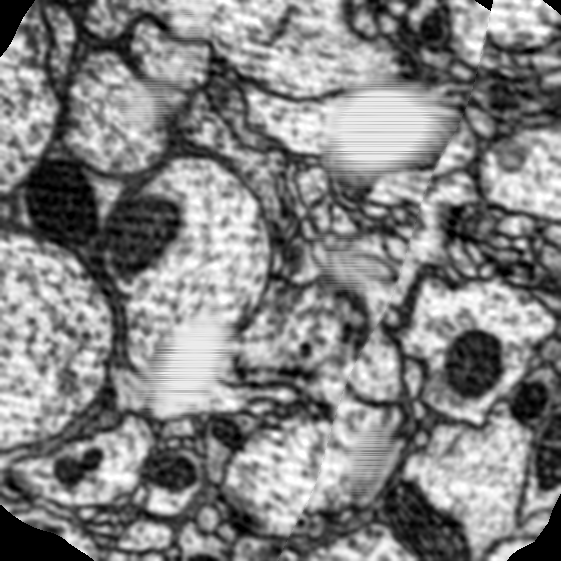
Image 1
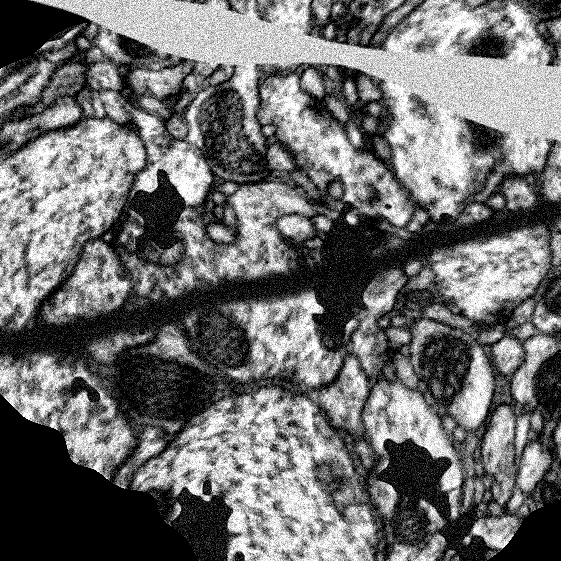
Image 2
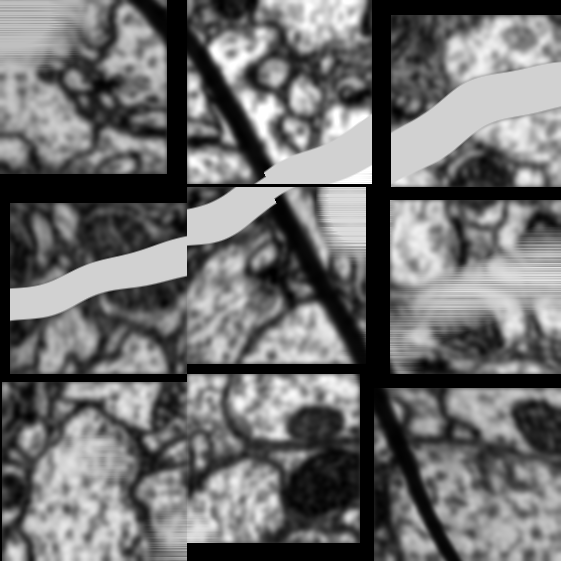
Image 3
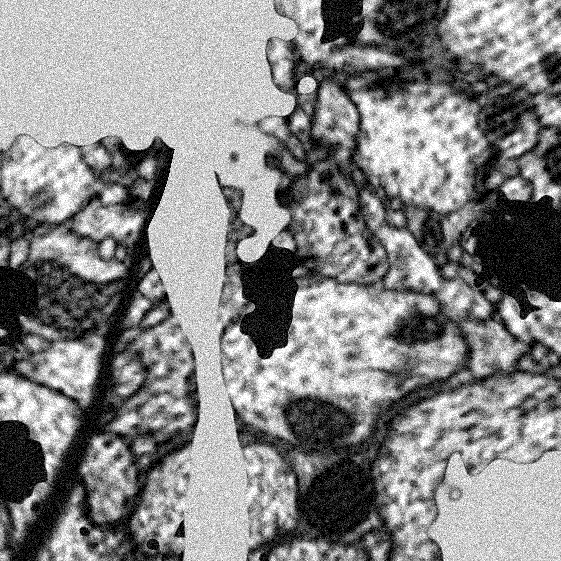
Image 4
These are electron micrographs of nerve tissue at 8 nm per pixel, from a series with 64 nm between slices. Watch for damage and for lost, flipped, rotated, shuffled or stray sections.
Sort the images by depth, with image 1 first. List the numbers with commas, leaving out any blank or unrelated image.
1, 4, 2, 3

